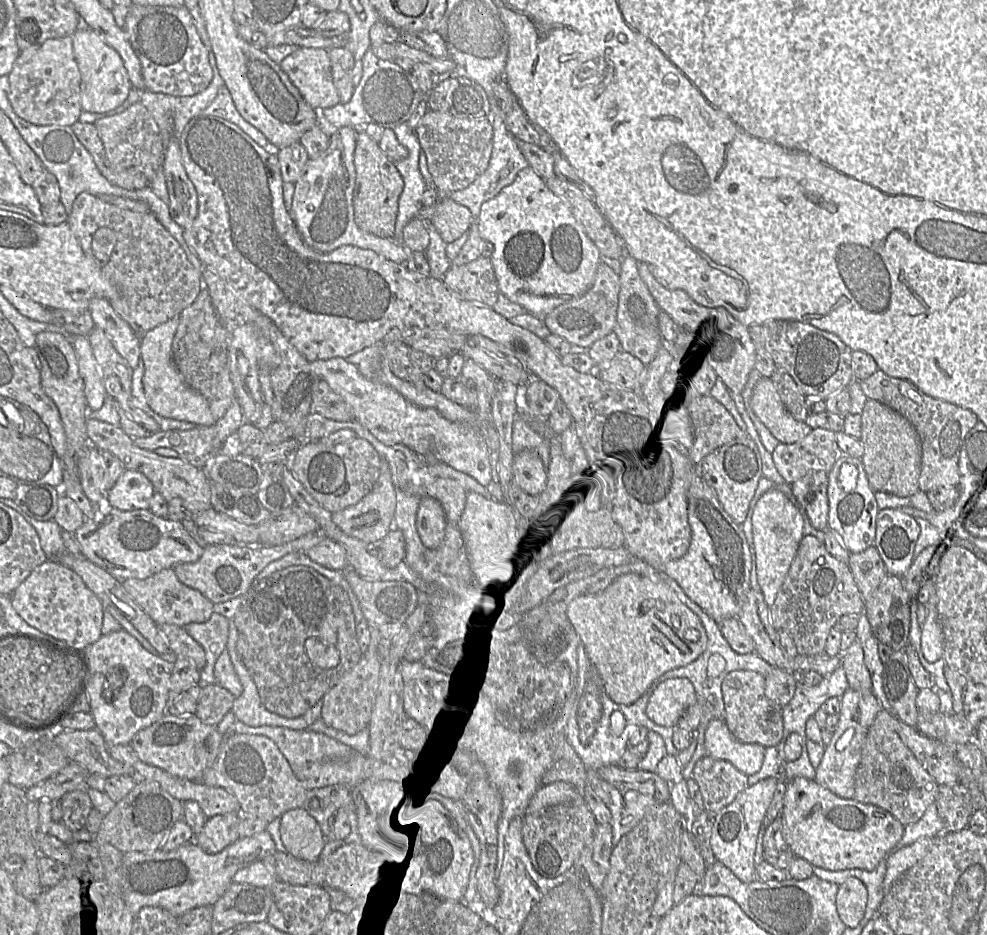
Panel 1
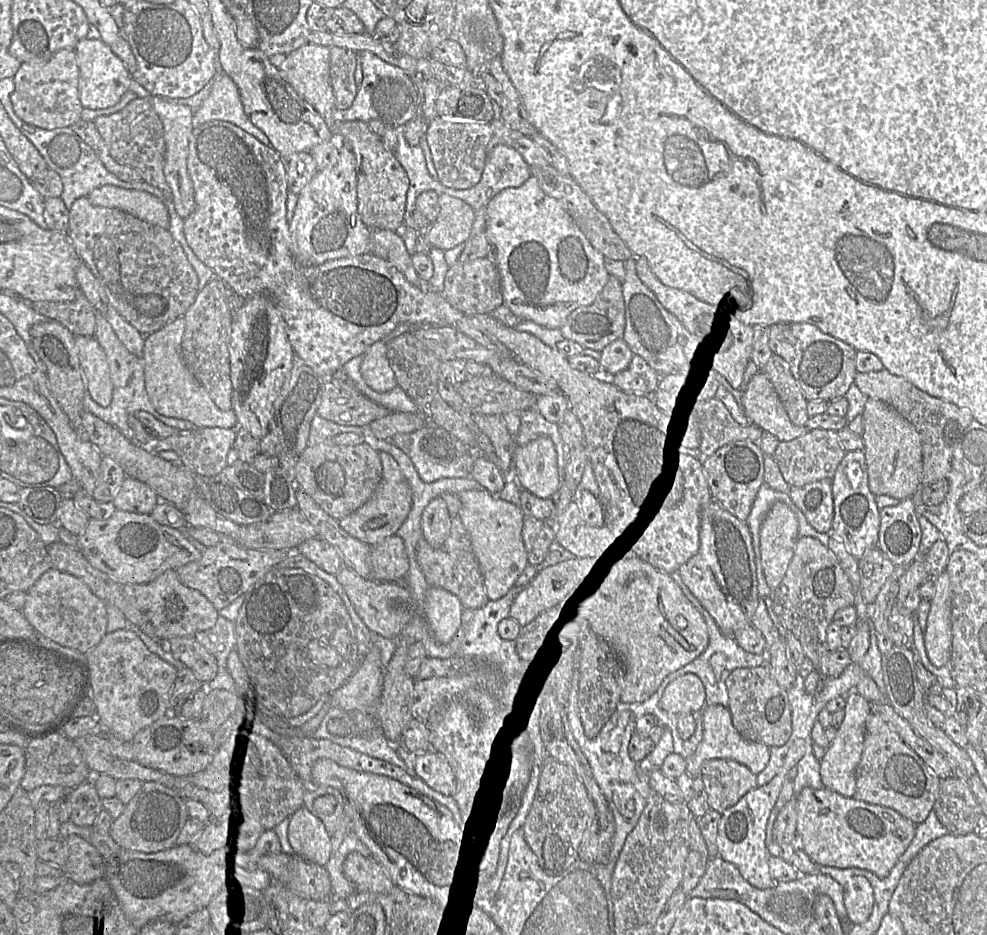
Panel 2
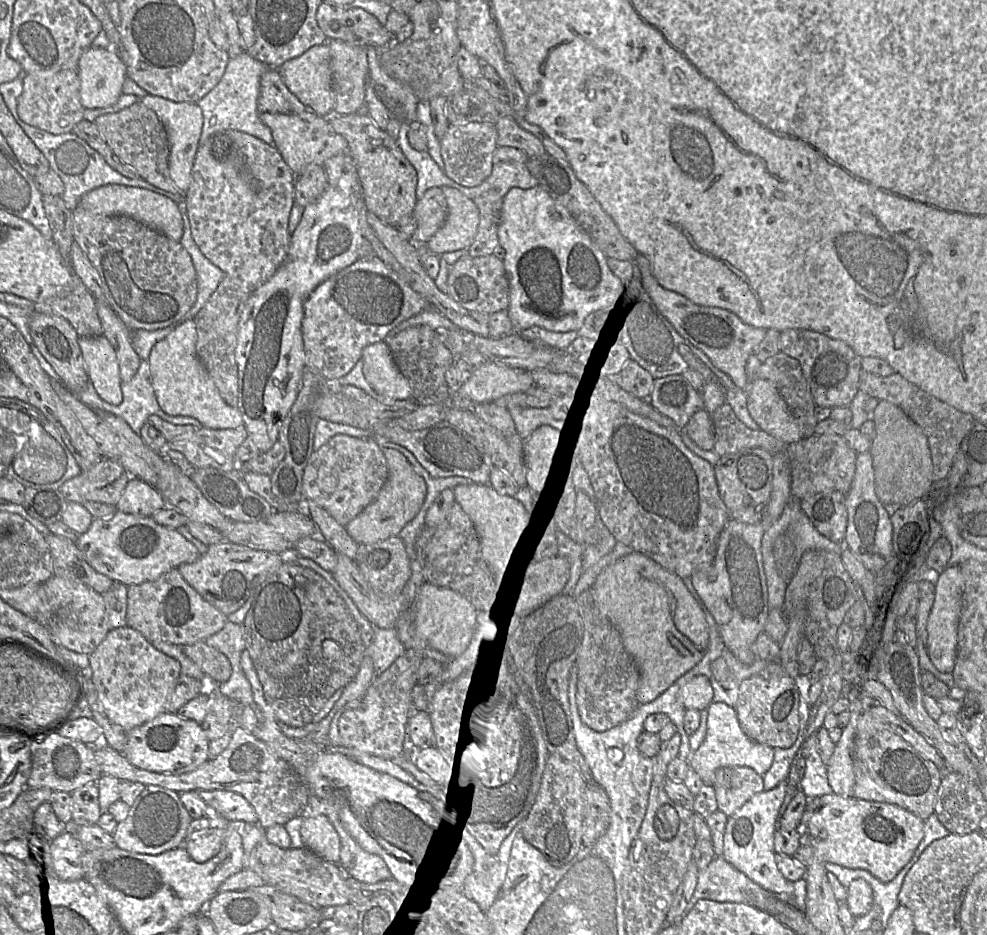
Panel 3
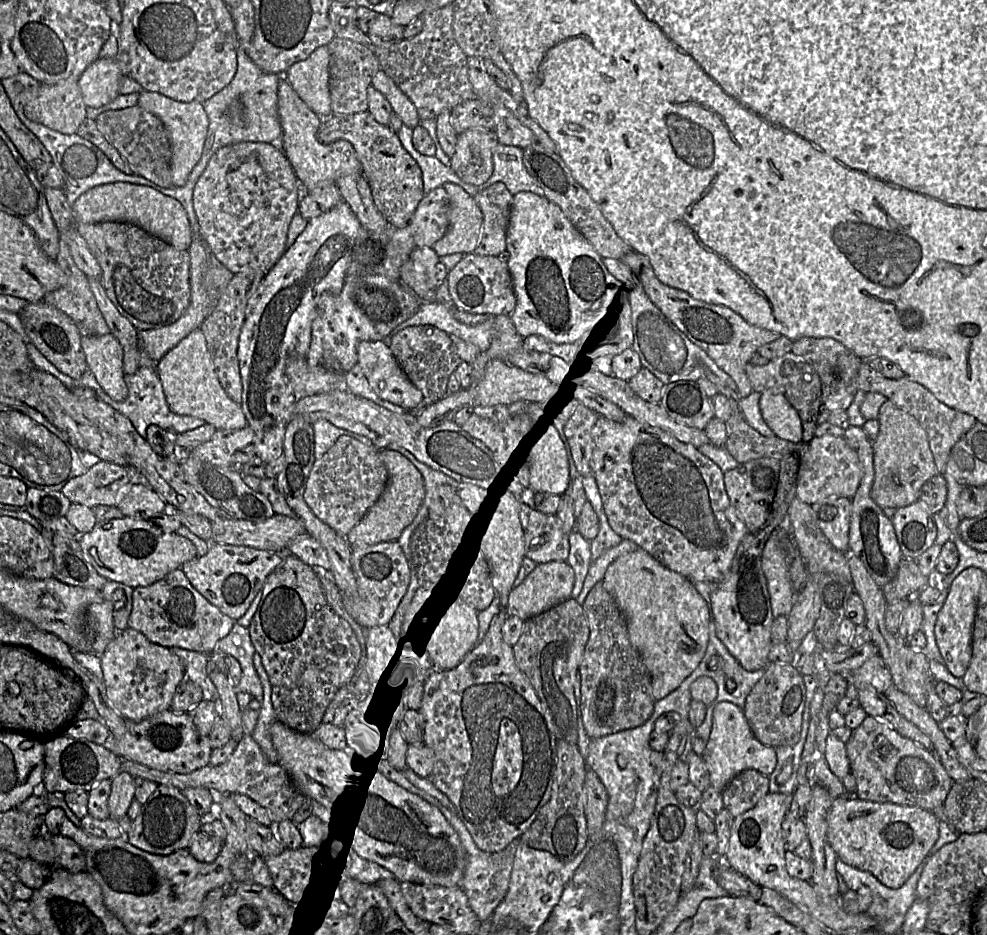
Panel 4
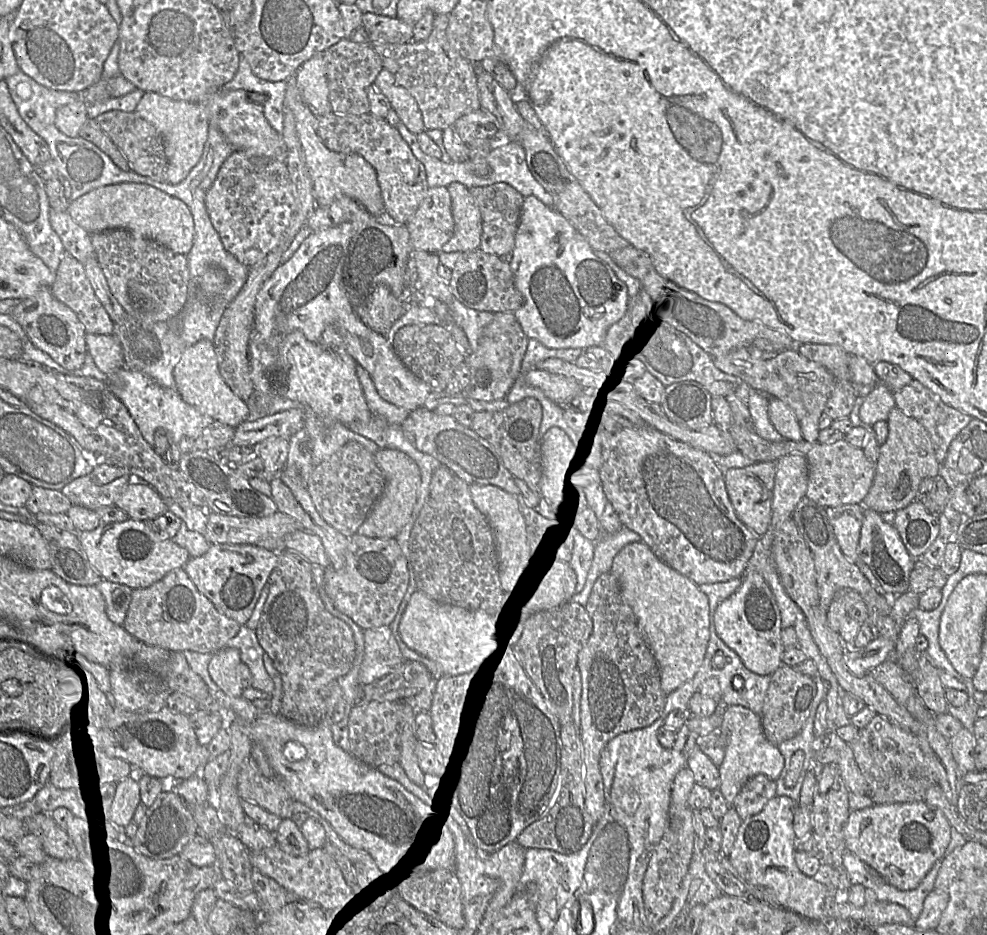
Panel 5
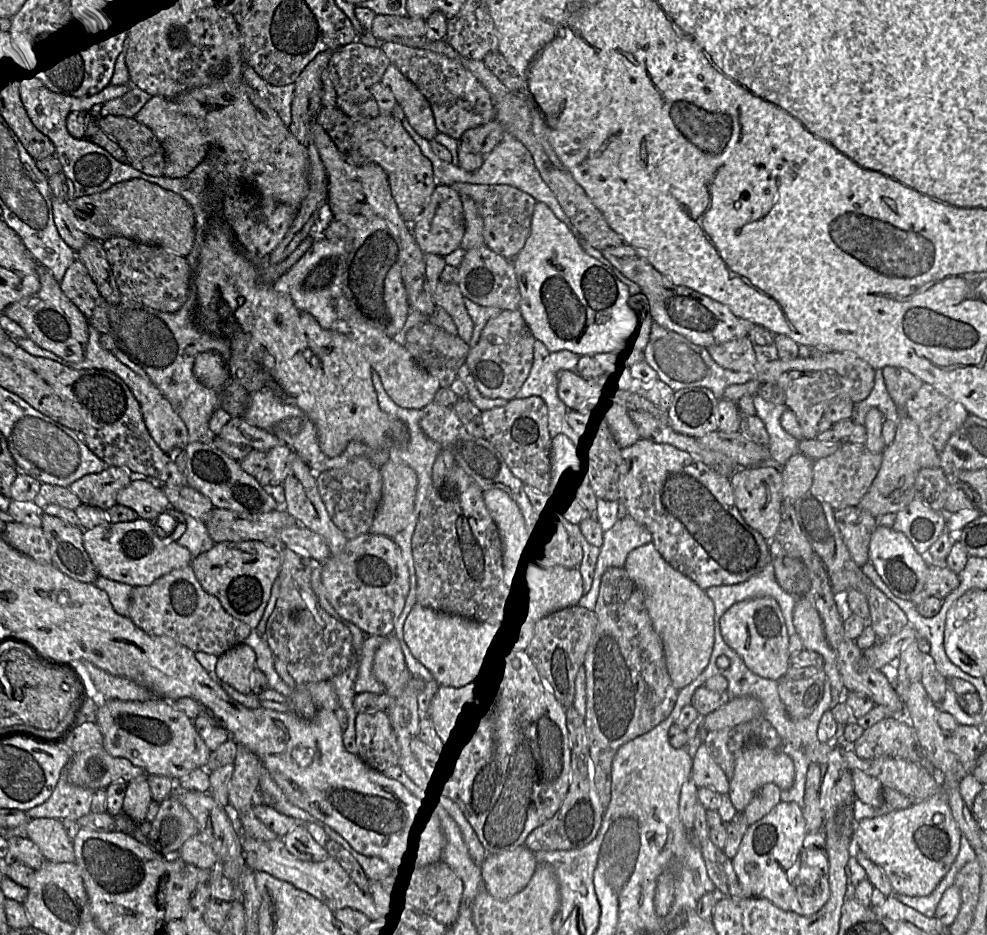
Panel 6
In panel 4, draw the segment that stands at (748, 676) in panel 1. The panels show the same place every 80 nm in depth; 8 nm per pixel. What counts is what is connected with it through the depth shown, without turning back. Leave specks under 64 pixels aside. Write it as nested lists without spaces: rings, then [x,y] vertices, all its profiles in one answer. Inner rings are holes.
[[[769,663],[763,676],[748,694],[743,711],[756,739],[766,746],[776,748],[792,746],[798,742],[805,704],[803,675],[788,663]]]

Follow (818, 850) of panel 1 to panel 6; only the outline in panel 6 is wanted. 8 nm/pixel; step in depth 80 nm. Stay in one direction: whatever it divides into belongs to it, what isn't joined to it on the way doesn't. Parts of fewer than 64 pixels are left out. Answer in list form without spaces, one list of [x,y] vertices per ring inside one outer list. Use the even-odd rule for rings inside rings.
[[[940,790],[926,800],[916,802],[906,809],[893,810],[874,818],[865,818],[855,823],[852,836],[854,850],[864,853],[880,867],[888,877],[894,893],[907,896],[928,896],[938,886],[955,862],[961,833],[952,817],[945,791]]]

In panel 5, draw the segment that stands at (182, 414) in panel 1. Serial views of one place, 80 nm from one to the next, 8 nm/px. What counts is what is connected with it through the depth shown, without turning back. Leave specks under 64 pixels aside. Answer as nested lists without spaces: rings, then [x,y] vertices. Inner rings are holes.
[[[202,339],[188,347],[182,354],[173,372],[175,389],[184,402],[195,407],[201,413],[231,427],[247,421],[249,408],[247,403],[233,393],[222,378],[213,343]]]

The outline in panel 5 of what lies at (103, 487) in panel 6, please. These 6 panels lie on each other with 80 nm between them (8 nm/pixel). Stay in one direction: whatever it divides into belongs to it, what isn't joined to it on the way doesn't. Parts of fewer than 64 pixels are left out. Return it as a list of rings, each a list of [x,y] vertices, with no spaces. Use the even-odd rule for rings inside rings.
[[[102,462],[89,474],[65,485],[61,492],[73,505],[96,510],[115,504],[119,493],[130,483],[130,474],[125,467]]]

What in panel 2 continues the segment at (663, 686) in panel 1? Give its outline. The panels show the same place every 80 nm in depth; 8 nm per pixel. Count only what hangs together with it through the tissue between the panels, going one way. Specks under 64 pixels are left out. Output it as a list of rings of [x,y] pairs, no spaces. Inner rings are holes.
[[[685,674],[671,681],[659,703],[661,709],[678,717],[700,714],[706,706],[706,692],[701,679],[695,674]]]

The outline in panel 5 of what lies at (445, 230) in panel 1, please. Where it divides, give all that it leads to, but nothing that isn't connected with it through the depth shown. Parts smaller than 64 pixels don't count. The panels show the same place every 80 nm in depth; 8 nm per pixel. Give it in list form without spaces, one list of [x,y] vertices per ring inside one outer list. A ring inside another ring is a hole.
[[[461,183],[448,187],[452,202],[454,234],[442,252],[470,252],[478,249],[482,237],[482,216],[469,189]]]

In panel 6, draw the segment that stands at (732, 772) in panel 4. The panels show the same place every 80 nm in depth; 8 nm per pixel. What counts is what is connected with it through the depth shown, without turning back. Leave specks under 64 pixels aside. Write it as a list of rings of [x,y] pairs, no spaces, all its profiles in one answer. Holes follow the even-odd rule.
[[[757,743],[747,745],[735,761],[735,769],[730,779],[728,795],[737,812],[743,813],[757,791],[767,783],[773,783],[780,790],[788,790],[794,784],[795,767],[793,760],[781,749],[769,749]]]

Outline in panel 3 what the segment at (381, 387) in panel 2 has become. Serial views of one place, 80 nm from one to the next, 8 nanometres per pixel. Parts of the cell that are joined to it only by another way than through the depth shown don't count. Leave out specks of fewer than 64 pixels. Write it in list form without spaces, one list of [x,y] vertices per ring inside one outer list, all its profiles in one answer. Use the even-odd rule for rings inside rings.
[[[383,341],[363,349],[363,374],[378,394],[396,400],[413,399],[413,391],[406,377],[397,367],[390,347]]]

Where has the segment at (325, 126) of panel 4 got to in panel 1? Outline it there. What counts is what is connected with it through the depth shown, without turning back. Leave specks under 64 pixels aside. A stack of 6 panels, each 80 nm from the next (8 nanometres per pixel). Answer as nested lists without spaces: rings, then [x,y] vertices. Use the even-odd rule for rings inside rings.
[[[358,129],[354,153],[356,182],[354,188],[354,218],[357,226],[380,238],[394,238],[398,216],[399,198],[404,189],[404,180],[396,163],[391,161],[364,129]]]

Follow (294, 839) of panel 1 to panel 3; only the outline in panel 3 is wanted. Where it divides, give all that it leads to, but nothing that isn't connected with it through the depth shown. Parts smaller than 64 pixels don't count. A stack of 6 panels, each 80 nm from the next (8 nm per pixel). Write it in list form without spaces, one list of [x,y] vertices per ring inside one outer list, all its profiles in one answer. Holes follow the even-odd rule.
[[[325,816],[304,817],[300,826],[300,835],[305,848],[330,863],[340,863],[341,843]]]

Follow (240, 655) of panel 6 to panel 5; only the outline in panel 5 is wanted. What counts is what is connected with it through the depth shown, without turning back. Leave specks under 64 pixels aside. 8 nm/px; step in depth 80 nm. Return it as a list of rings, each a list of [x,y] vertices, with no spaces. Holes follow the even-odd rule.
[[[225,647],[212,654],[208,670],[211,678],[227,695],[241,697],[244,688],[238,675],[238,665],[242,662],[236,648]]]

